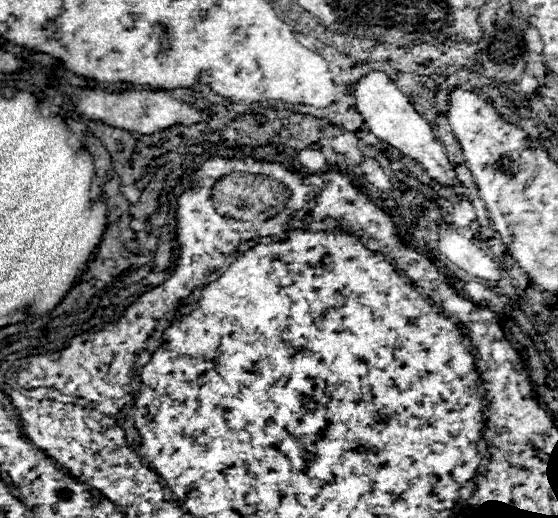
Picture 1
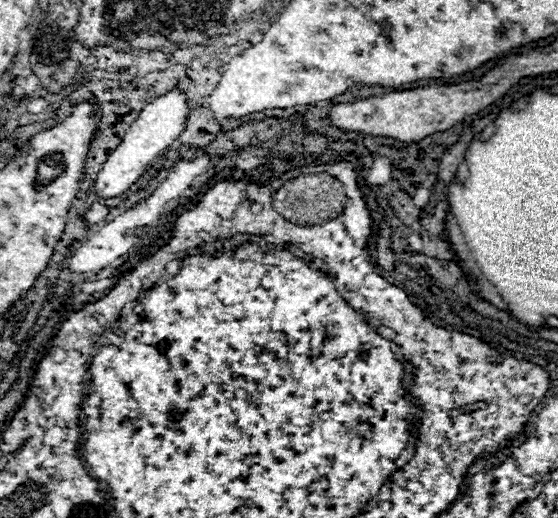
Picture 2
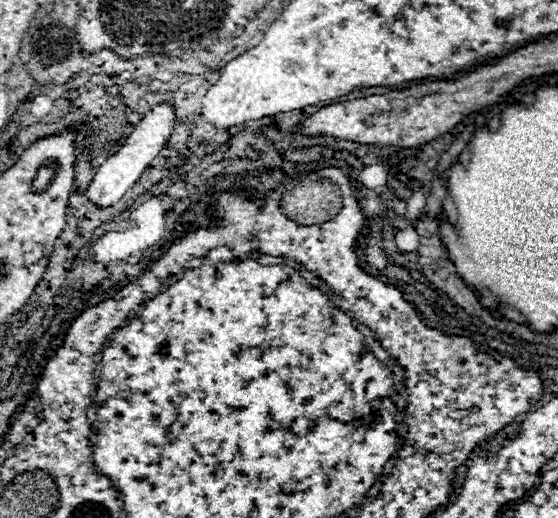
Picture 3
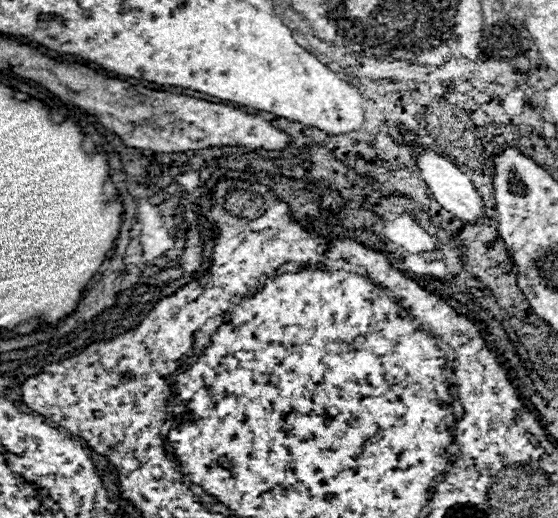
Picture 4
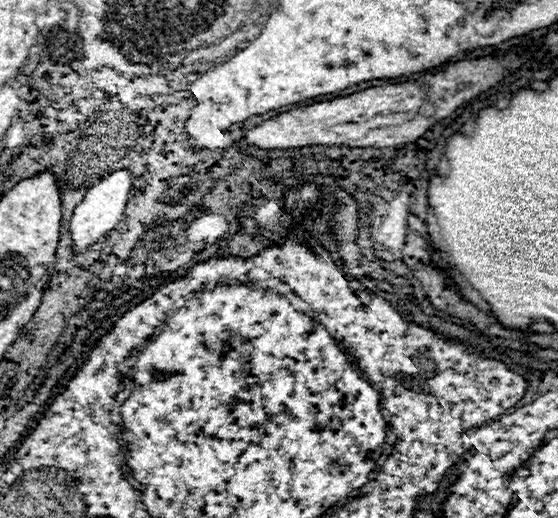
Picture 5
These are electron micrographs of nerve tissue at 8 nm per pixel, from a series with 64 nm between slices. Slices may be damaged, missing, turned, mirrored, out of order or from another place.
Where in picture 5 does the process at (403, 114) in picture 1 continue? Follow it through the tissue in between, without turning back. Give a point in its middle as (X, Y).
(105, 205)

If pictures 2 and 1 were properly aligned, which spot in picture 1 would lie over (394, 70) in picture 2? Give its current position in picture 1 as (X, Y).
(163, 70)

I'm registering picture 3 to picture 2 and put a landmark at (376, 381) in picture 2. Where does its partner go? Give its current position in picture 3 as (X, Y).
(376, 381)

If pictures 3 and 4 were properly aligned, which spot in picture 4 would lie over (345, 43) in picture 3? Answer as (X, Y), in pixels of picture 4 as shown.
(212, 43)

